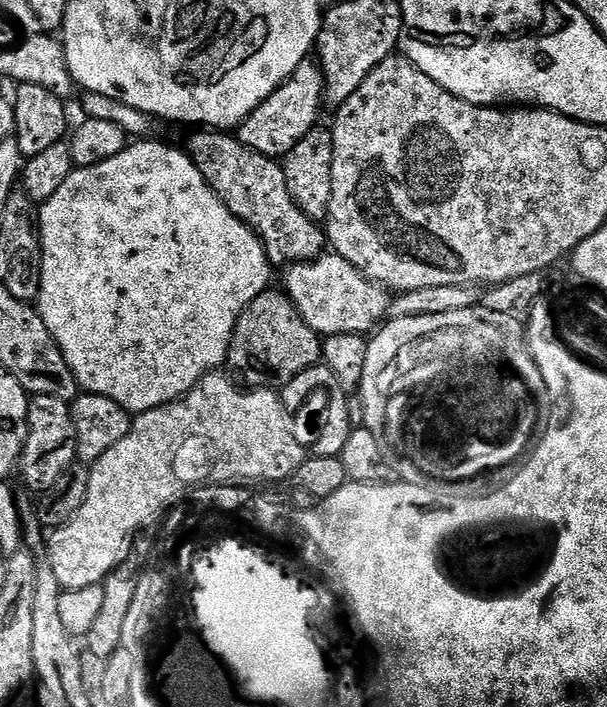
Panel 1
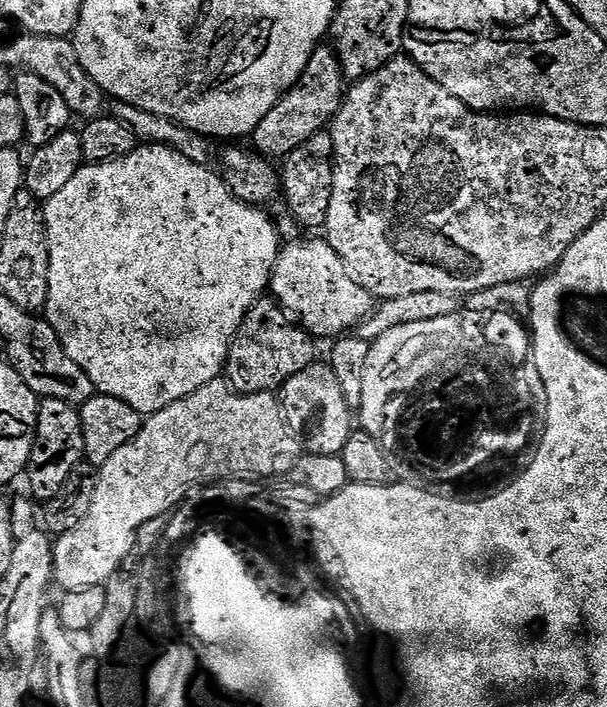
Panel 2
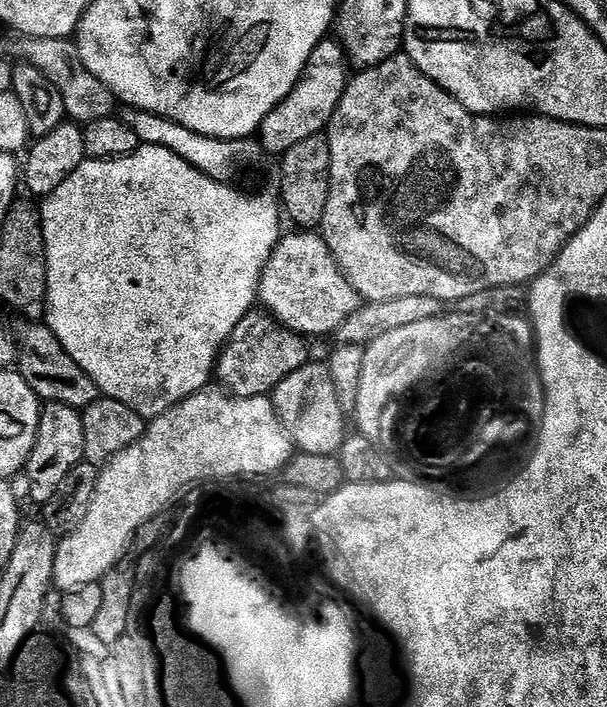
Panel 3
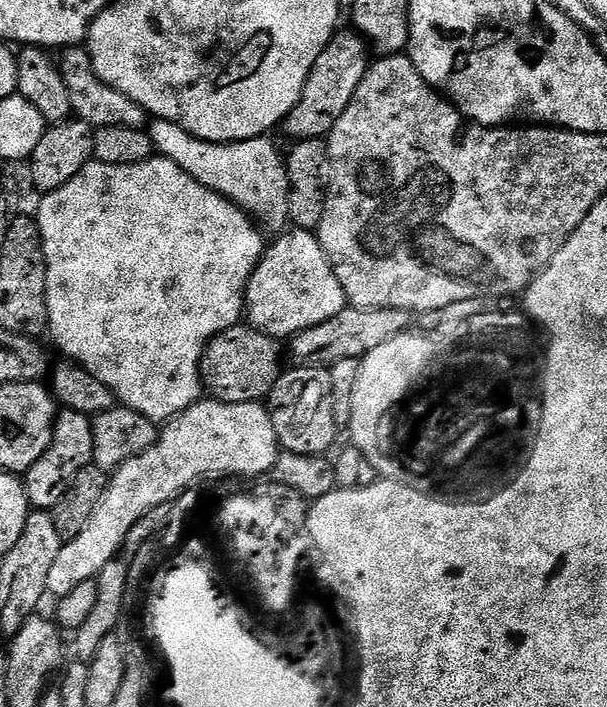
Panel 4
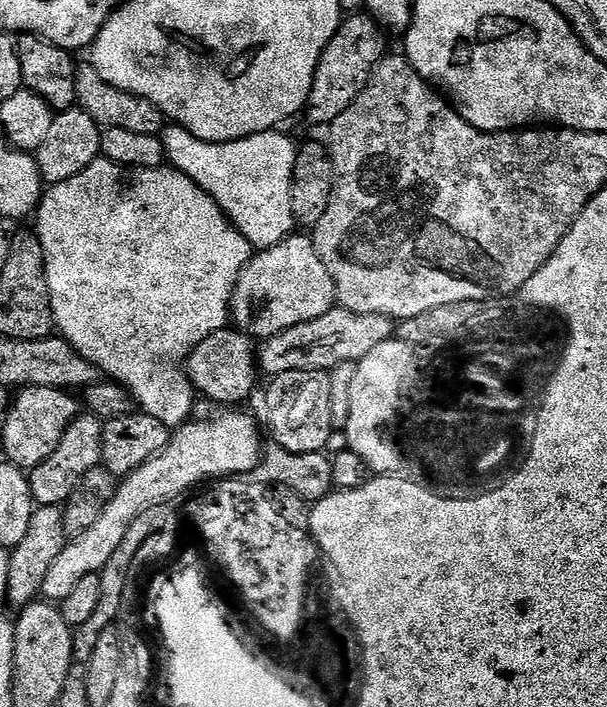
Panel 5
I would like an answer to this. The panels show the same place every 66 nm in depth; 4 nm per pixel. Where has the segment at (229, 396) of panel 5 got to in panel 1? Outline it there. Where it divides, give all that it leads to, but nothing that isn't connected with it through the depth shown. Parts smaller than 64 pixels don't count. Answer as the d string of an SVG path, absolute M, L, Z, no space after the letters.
M269 290L258 294L258 298L254 298L238 318L226 364L249 389L276 390L308 367L319 365L321 360L320 333L304 321L283 291Z

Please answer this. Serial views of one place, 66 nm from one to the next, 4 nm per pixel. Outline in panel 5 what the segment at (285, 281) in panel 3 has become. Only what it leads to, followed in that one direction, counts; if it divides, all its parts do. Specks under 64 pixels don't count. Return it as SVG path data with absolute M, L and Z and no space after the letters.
M293 234L287 236L278 246L257 251L252 260L240 275L236 290L232 295L231 319L239 331L248 333L253 338L267 338L282 330L290 330L290 326L298 326L298 322L310 322L310 318L322 318L331 308L337 307L336 283L326 270L322 258L316 253L316 246L307 235Z

